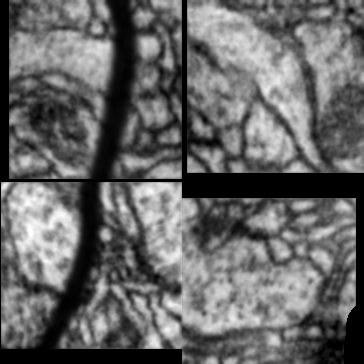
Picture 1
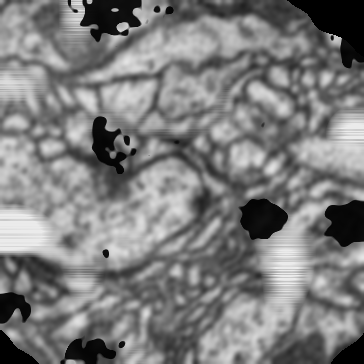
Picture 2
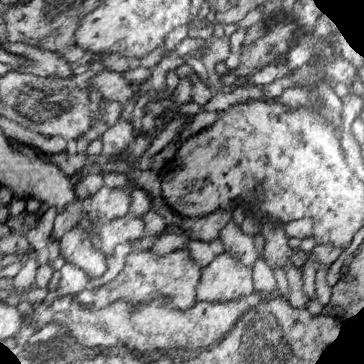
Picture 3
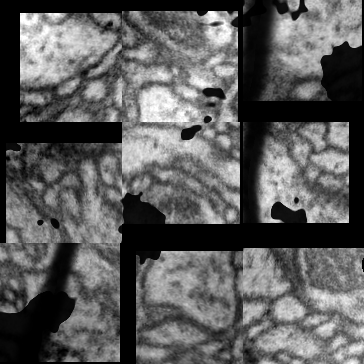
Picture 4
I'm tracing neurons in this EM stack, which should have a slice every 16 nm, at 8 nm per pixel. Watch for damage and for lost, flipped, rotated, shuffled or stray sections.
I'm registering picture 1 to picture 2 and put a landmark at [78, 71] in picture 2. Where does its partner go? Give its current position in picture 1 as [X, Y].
[323, 158]

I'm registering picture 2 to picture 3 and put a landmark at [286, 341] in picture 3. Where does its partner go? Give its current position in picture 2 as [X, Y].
[44, 30]

